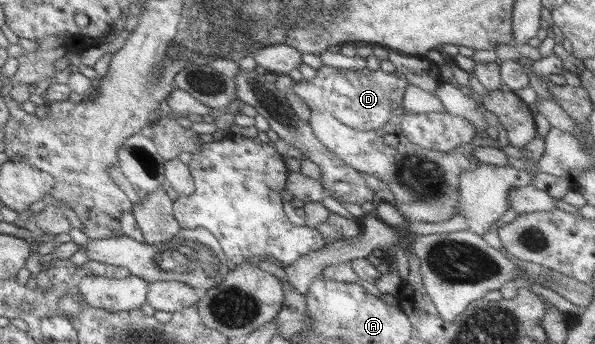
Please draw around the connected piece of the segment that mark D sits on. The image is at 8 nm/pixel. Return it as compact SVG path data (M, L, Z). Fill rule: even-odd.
M323 65L319 68L314 80L302 79L295 83L291 89L294 95L302 99L311 110L309 121L313 135L328 149L334 153L338 160L341 160L346 166L357 170L362 175L370 175L380 181L384 181L386 186L394 194L392 205L400 211L406 219L406 224L414 221L424 221L424 223L438 223L446 221L454 217L456 204L460 200L458 192L458 177L460 173L475 169L479 162L472 157L472 151L476 147L494 147L502 149L509 145L507 134L500 126L498 119L489 113L480 104L478 105L468 92L454 85L443 82L438 86L436 95L441 102L443 109L450 116L460 117L467 120L472 126L476 127L475 137L463 145L458 145L455 149L447 153L426 150L413 145L401 135L399 131L399 122L403 115L403 96L409 83L406 77L397 73L384 72L382 69L376 70L341 70ZM386 134L395 135L400 139L400 143L396 147L389 147L383 141Z

